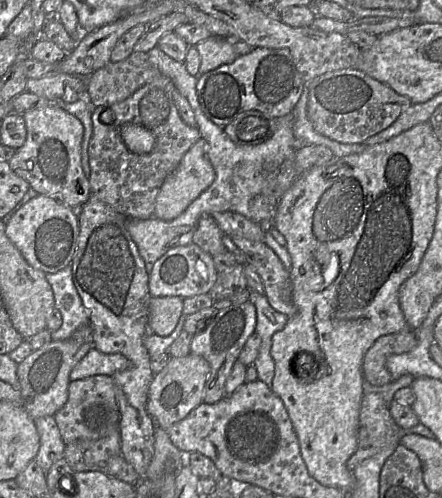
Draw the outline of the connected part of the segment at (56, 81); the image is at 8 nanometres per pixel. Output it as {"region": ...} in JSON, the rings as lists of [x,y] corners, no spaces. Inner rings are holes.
{"region":[[[56,70],[41,78],[27,79],[26,81],[26,91],[43,96],[48,100],[61,98],[67,87],[71,87],[82,96],[85,92],[82,77],[61,73]]]}

